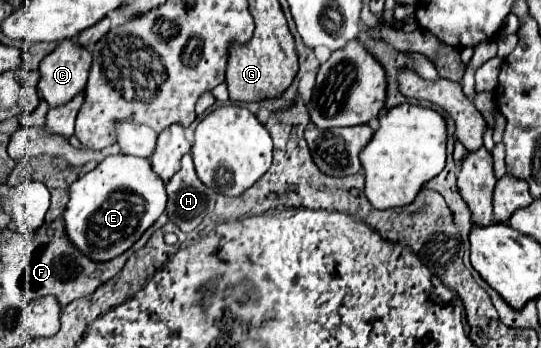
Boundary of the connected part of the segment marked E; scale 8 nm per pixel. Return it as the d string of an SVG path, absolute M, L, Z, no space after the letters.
M108 156L92 172L68 188L68 204L62 212L64 230L72 246L96 262L108 262L126 252L158 216L166 210L166 190L152 172L150 160L136 156Z

